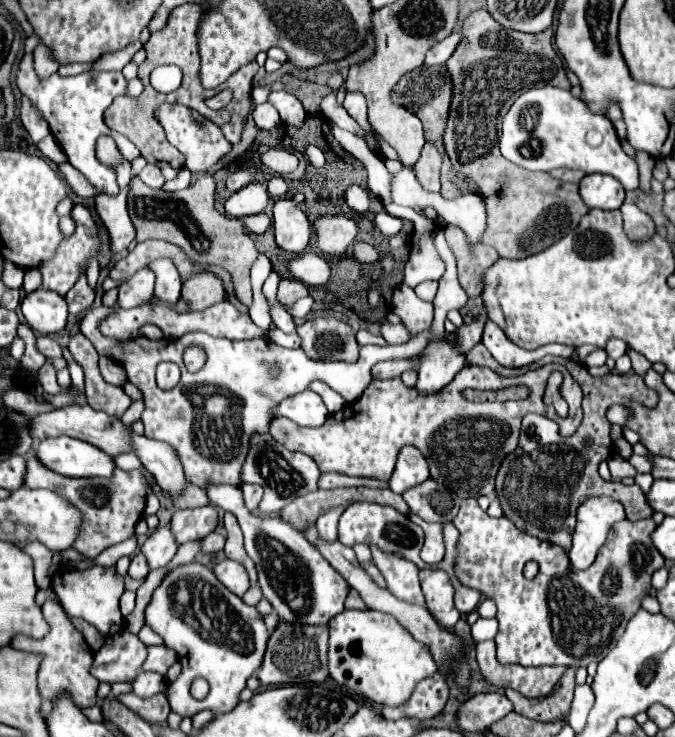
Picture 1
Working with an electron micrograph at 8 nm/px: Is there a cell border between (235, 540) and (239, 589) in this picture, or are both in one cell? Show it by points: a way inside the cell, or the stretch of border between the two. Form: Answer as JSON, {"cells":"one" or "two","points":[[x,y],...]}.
{"cells":"two","points":[[221,556],[241,563],[246,568],[249,582],[252,585]]}

